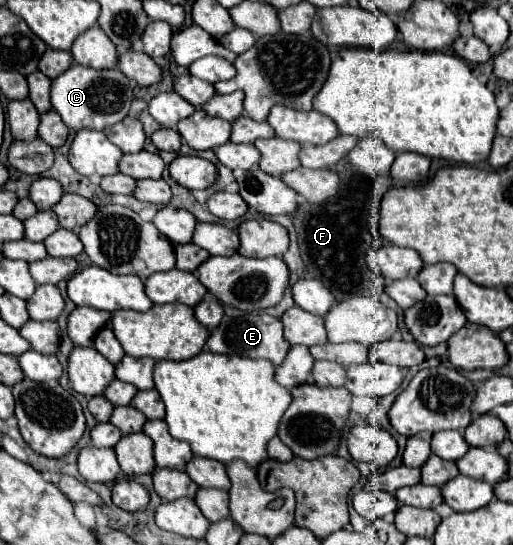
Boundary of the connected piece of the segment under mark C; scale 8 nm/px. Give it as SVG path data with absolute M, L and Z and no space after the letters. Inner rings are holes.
M73 63L51 85L51 105L61 115L63 123L73 131L83 131L83 129L103 131L107 125L123 121L127 117L131 101L133 101L133 91L129 79L117 67L107 71L97 71Z

